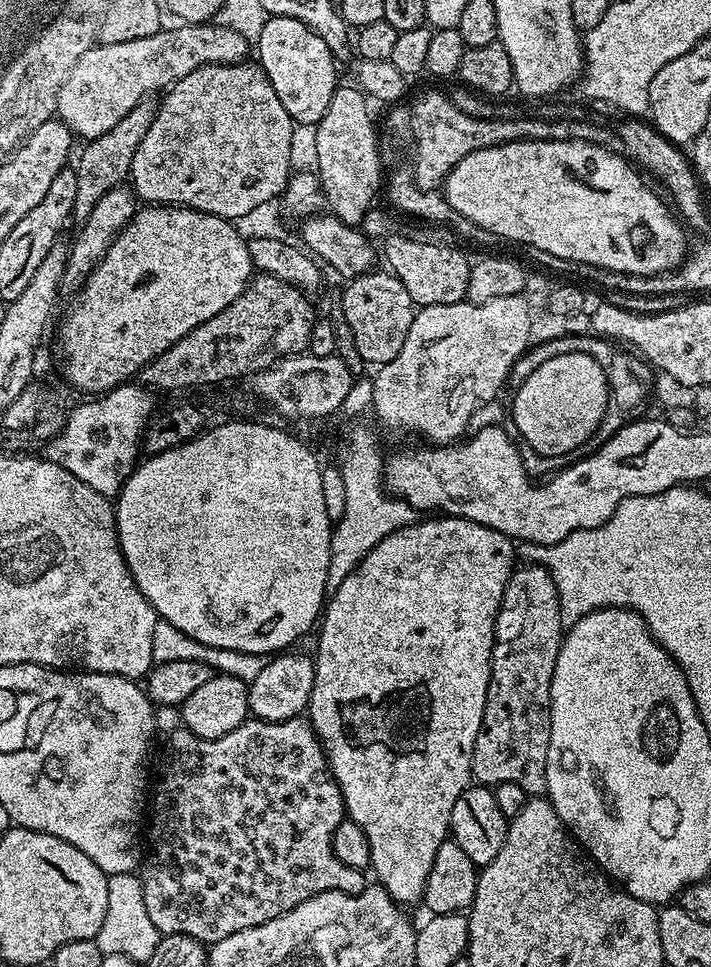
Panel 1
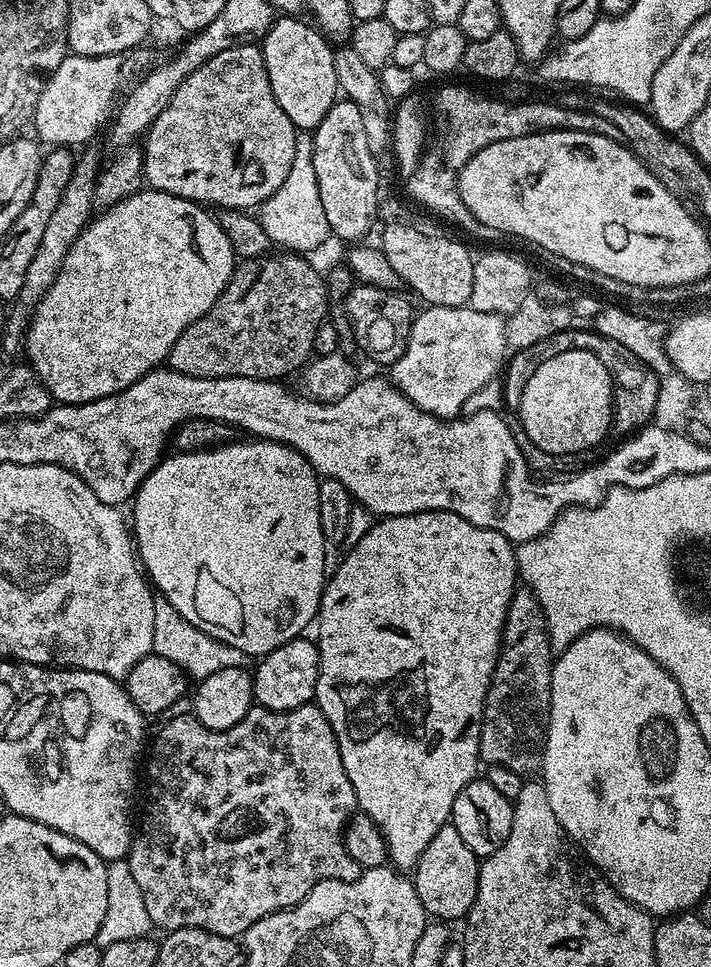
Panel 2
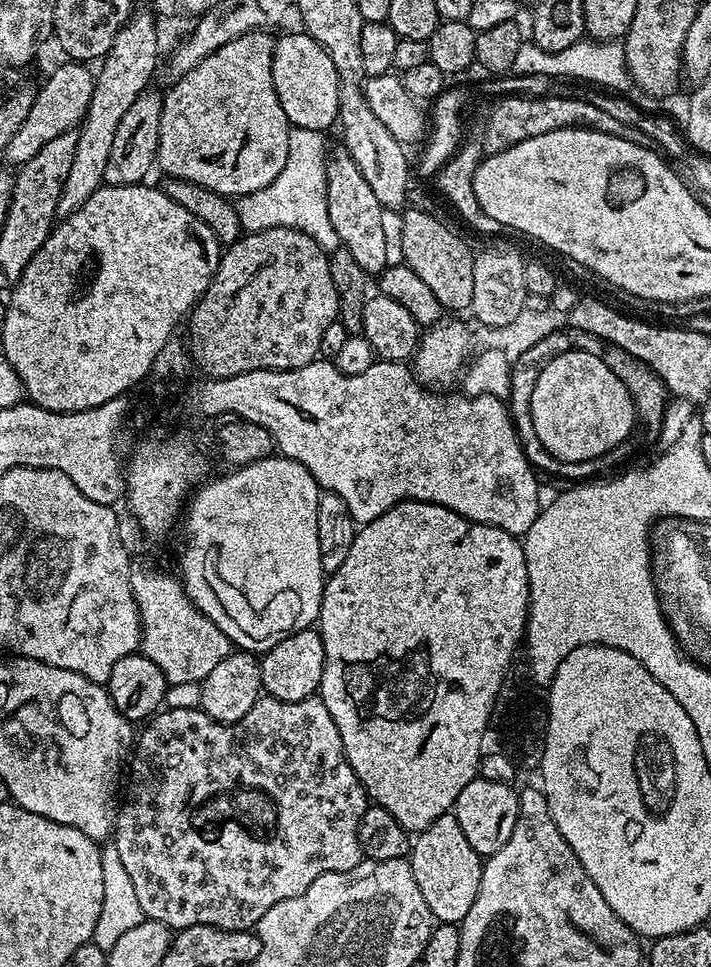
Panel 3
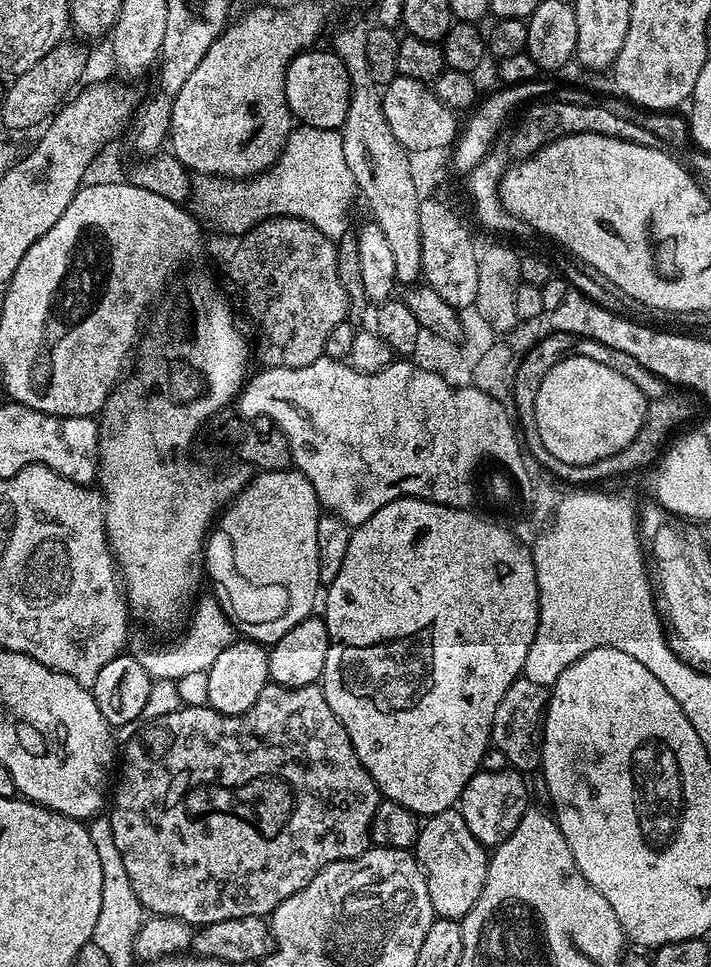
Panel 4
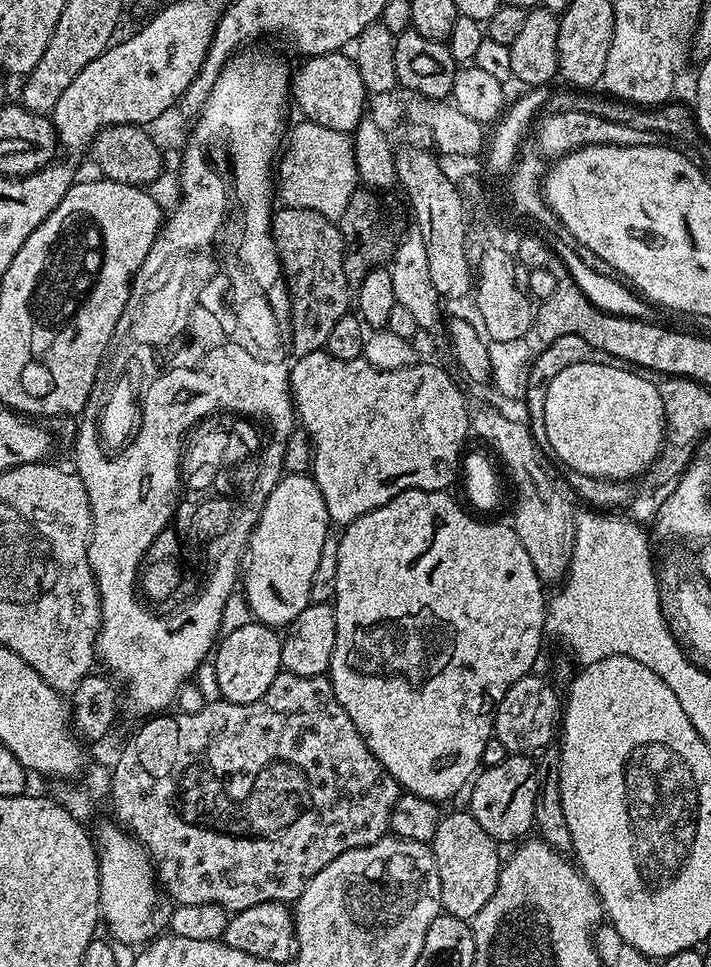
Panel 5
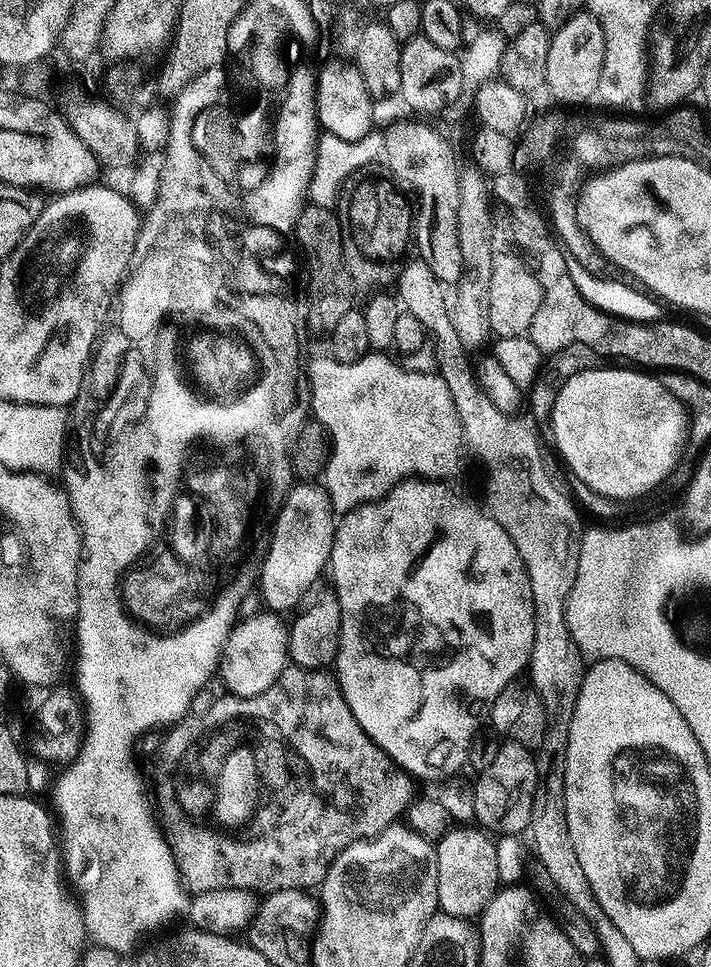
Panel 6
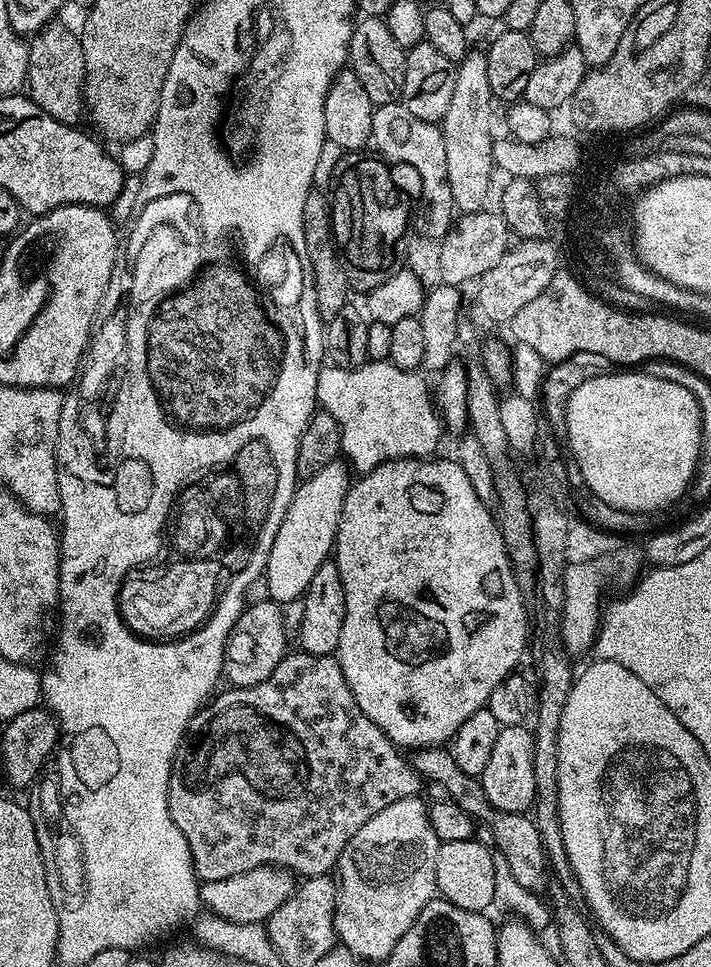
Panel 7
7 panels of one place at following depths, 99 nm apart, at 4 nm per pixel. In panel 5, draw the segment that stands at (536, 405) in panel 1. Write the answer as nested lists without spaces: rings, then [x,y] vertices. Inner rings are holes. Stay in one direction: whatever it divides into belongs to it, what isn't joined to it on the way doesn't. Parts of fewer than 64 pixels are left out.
[[[578,362],[578,366],[569,366],[554,378],[554,382],[550,382],[550,390],[546,390],[547,447],[552,448],[553,454],[565,464],[565,469],[621,482],[635,481],[635,476],[643,477],[647,473],[664,444],[666,427],[659,387],[647,378],[628,366]]]

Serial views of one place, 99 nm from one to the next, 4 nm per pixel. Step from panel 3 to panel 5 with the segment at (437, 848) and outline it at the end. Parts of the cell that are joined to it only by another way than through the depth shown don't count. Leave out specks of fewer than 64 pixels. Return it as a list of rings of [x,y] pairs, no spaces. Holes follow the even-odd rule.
[[[471,811],[452,812],[441,815],[438,830],[434,830],[434,838],[430,845],[434,854],[434,862],[438,866],[438,882],[440,883],[440,902],[443,911],[459,920],[471,922],[490,902],[490,894],[498,886],[498,878],[502,867],[502,855],[498,842],[472,817]]]

